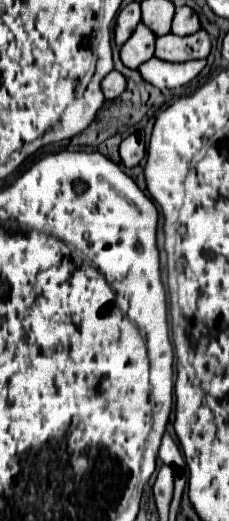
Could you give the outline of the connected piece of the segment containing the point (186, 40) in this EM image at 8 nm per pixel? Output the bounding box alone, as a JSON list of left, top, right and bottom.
[155,30,211,62]

